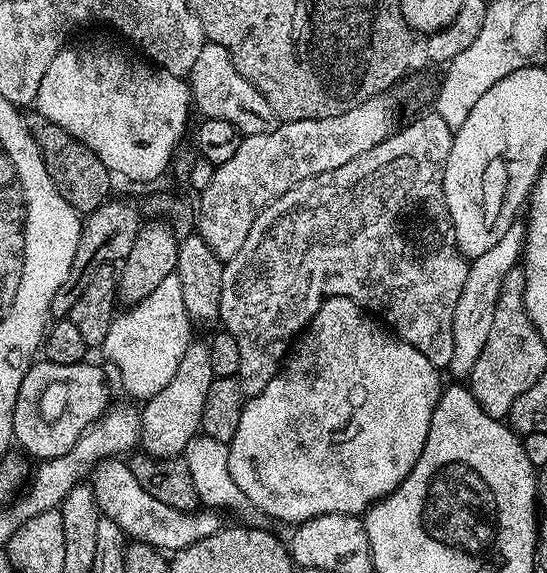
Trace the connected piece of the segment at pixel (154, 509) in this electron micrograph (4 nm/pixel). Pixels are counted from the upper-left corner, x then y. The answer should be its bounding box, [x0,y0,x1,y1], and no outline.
[90,458,222,552]

